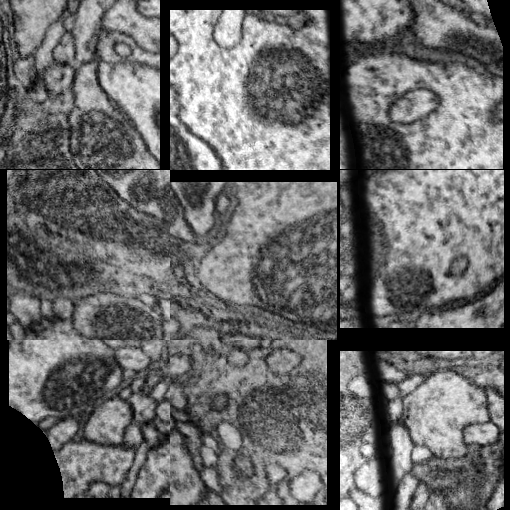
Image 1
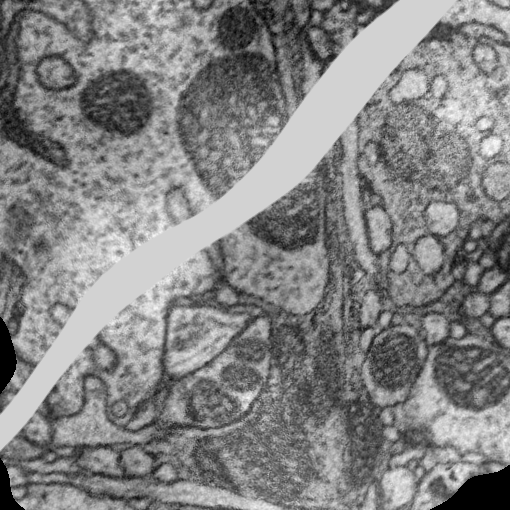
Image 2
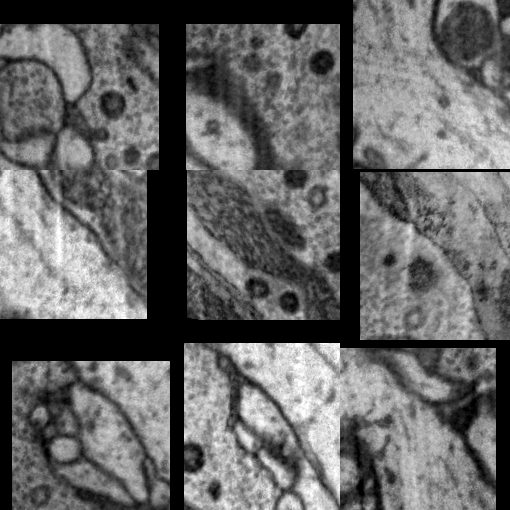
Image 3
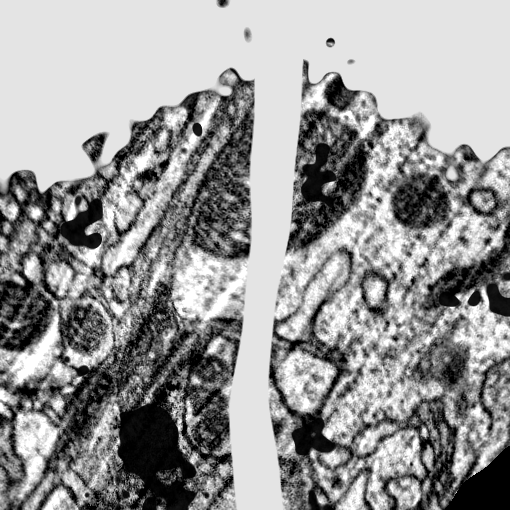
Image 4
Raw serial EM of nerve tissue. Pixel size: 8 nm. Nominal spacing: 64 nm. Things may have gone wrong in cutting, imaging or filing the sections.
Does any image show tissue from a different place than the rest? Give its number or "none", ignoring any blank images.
3

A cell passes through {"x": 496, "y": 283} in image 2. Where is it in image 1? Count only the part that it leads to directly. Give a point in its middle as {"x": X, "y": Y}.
{"x": 166, "y": 413}

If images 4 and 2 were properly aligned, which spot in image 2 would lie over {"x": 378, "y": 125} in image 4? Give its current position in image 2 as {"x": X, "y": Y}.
{"x": 190, "y": 49}

